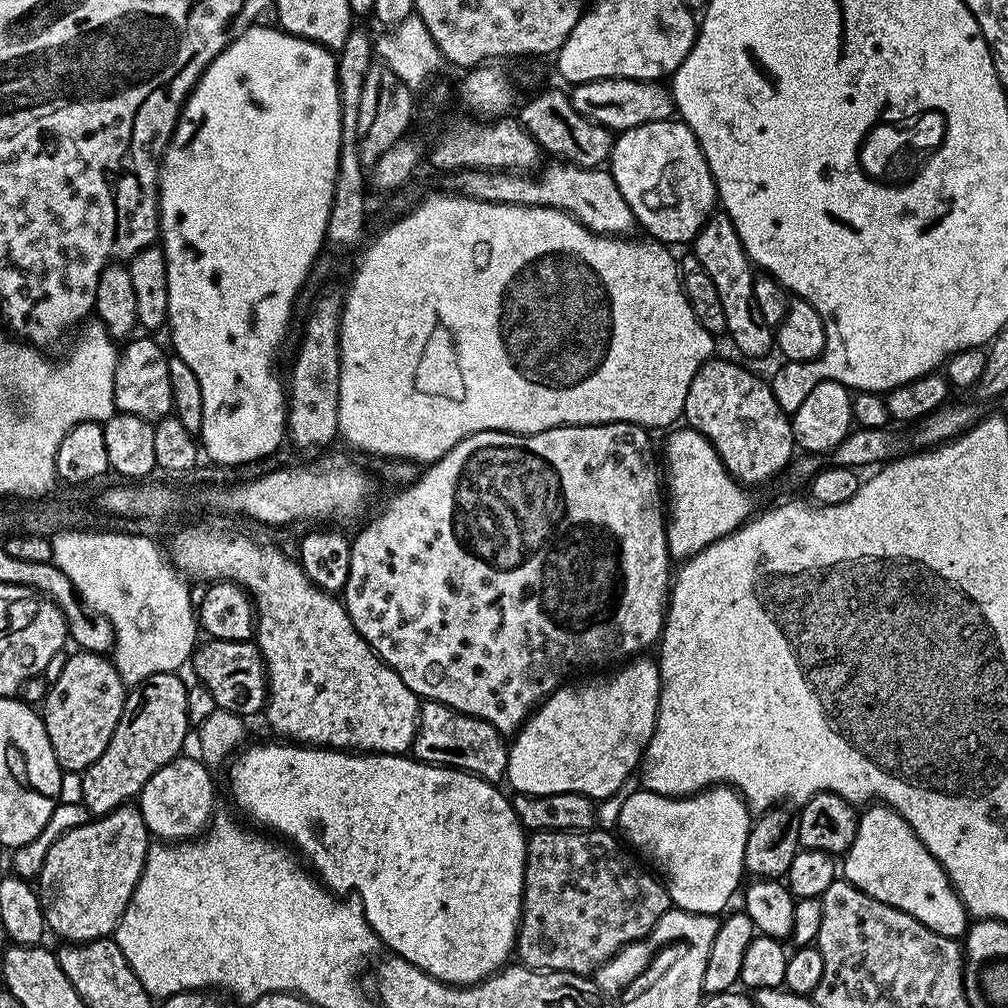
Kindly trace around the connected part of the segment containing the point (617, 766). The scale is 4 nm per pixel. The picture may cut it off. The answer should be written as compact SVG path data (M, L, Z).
M642 654L621 663L609 680L600 676L589 684L565 683L555 692L549 692L520 731L511 737L507 783L512 783L517 793L526 796L573 792L589 796L593 802L605 800L619 791L637 771L644 747L650 742L656 725L660 705L660 665L655 659L647 660L646 657Z

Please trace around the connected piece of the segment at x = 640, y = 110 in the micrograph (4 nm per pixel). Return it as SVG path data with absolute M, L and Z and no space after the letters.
M591 80L575 85L570 92L574 110L603 128L619 134L646 122L673 119L672 93L663 83L654 80Z

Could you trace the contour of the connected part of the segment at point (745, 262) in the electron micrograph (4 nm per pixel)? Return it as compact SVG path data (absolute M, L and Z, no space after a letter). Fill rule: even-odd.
M722 210L713 211L695 240L691 241L690 248L698 262L702 262L702 270L710 274L710 282L714 282L718 289L718 299L722 301L722 311L726 314L727 339L732 339L733 346L744 356L771 353L774 348L774 328L771 323L768 325L760 309L760 300L756 297L757 273L738 238L734 222Z

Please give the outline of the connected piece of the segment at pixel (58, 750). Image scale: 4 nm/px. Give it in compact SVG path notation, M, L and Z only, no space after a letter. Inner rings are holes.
M73 651L58 680L48 685L42 701L42 715L50 746L54 746L54 758L65 773L82 774L106 750L114 735L114 726L122 718L126 685L115 664L107 655L98 652Z

